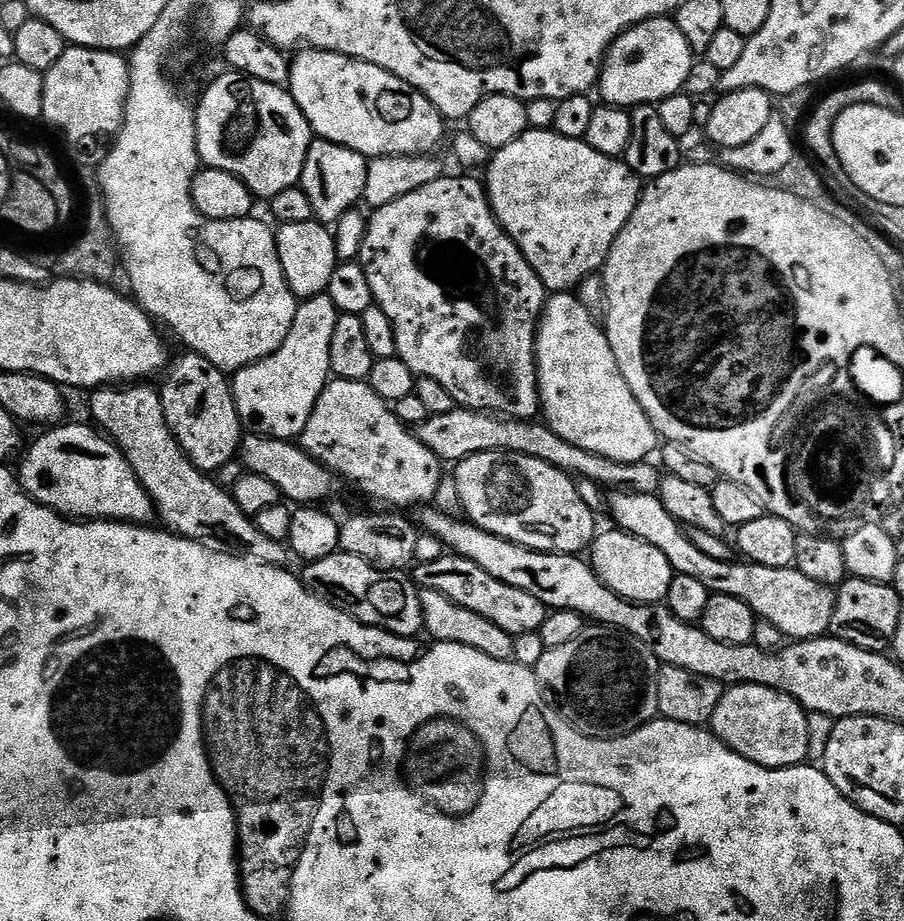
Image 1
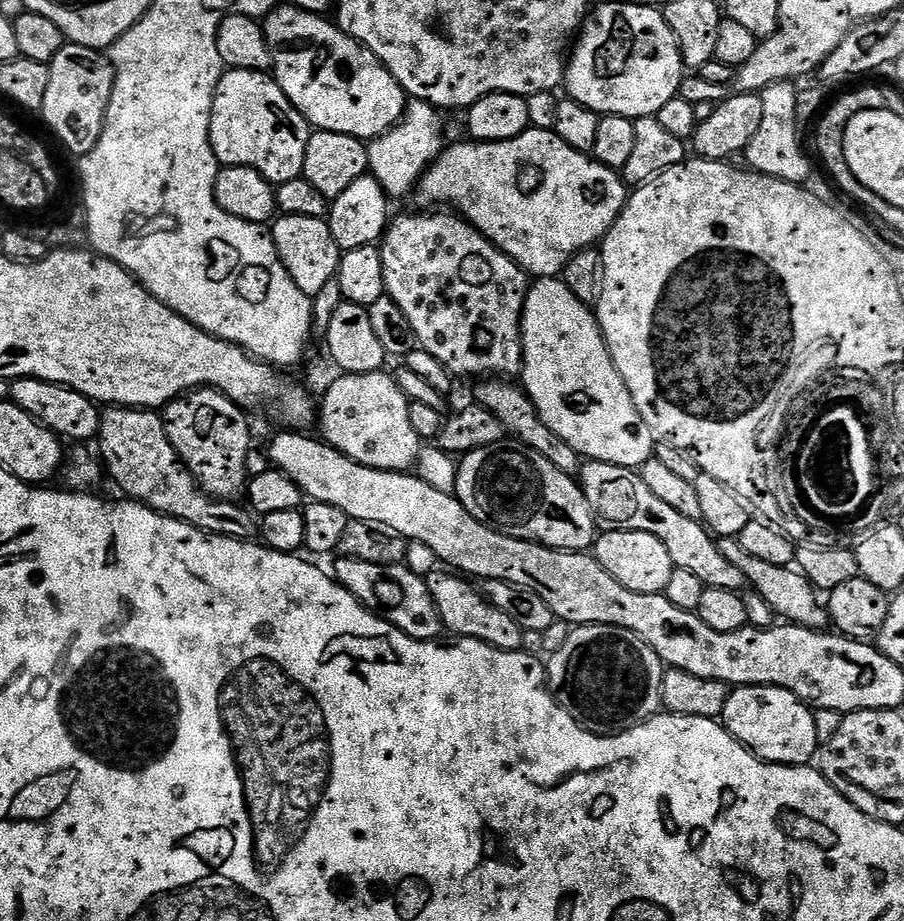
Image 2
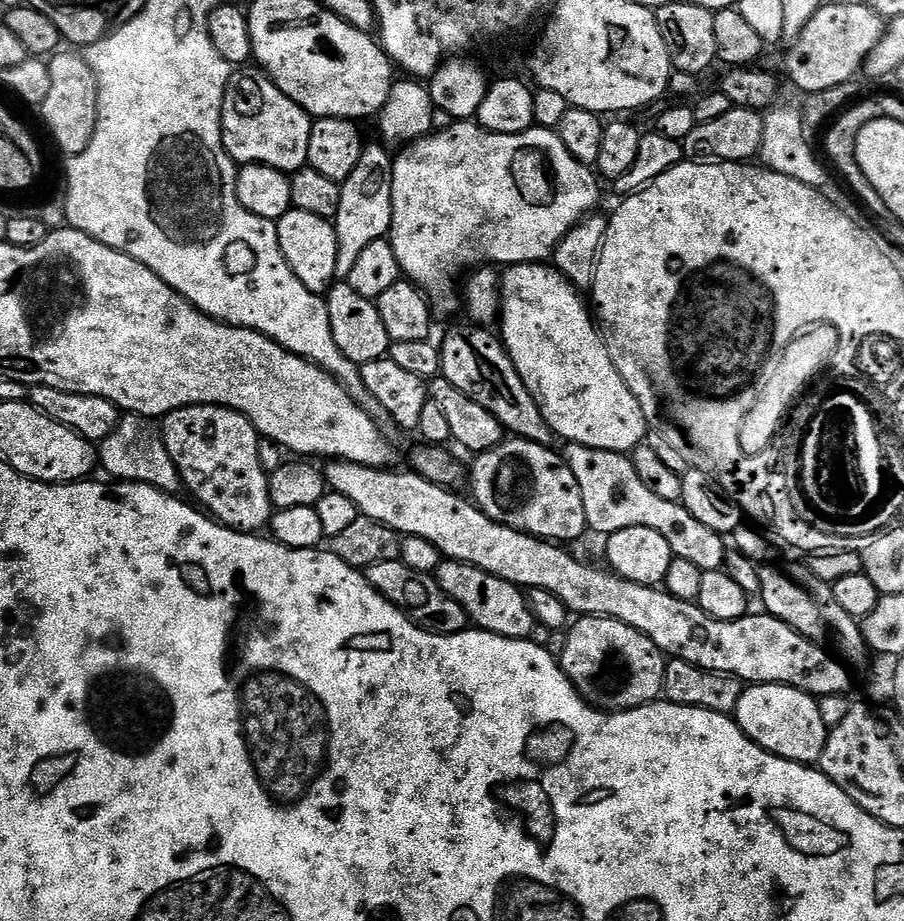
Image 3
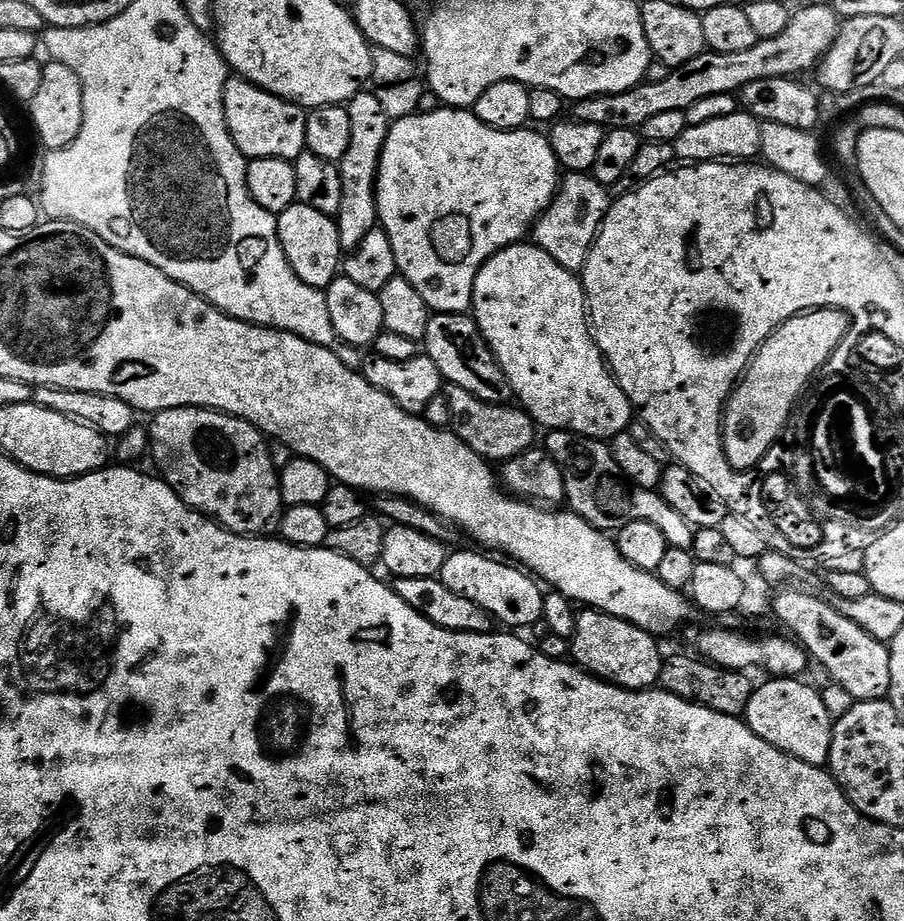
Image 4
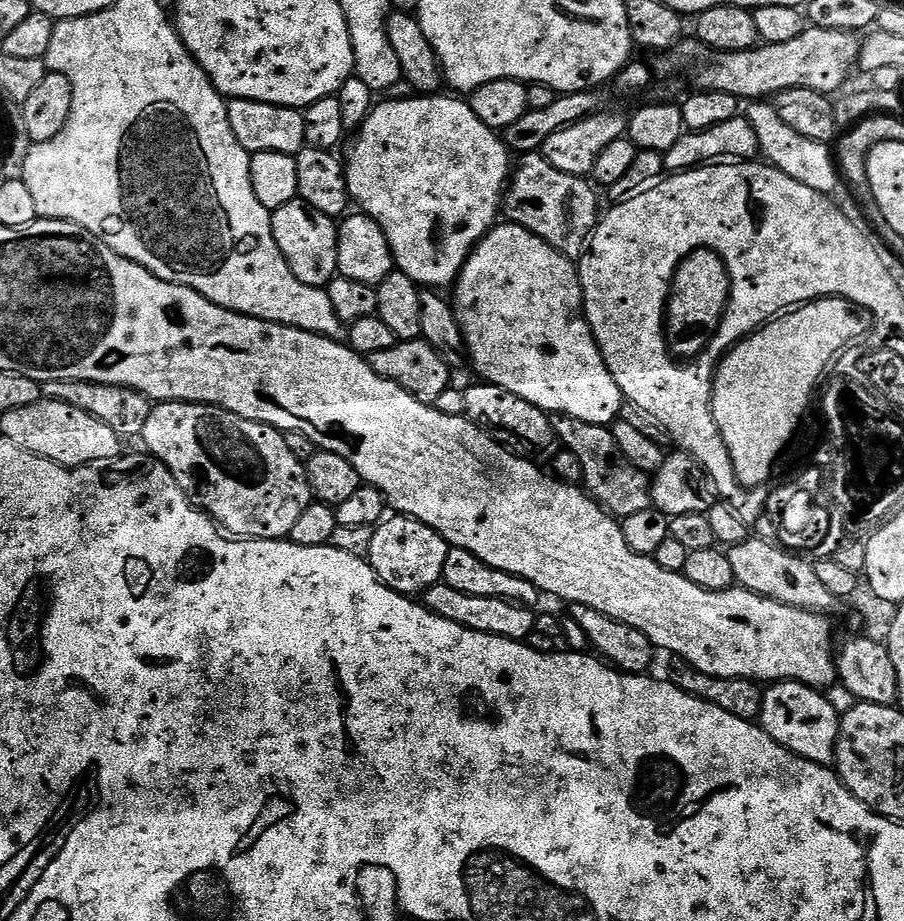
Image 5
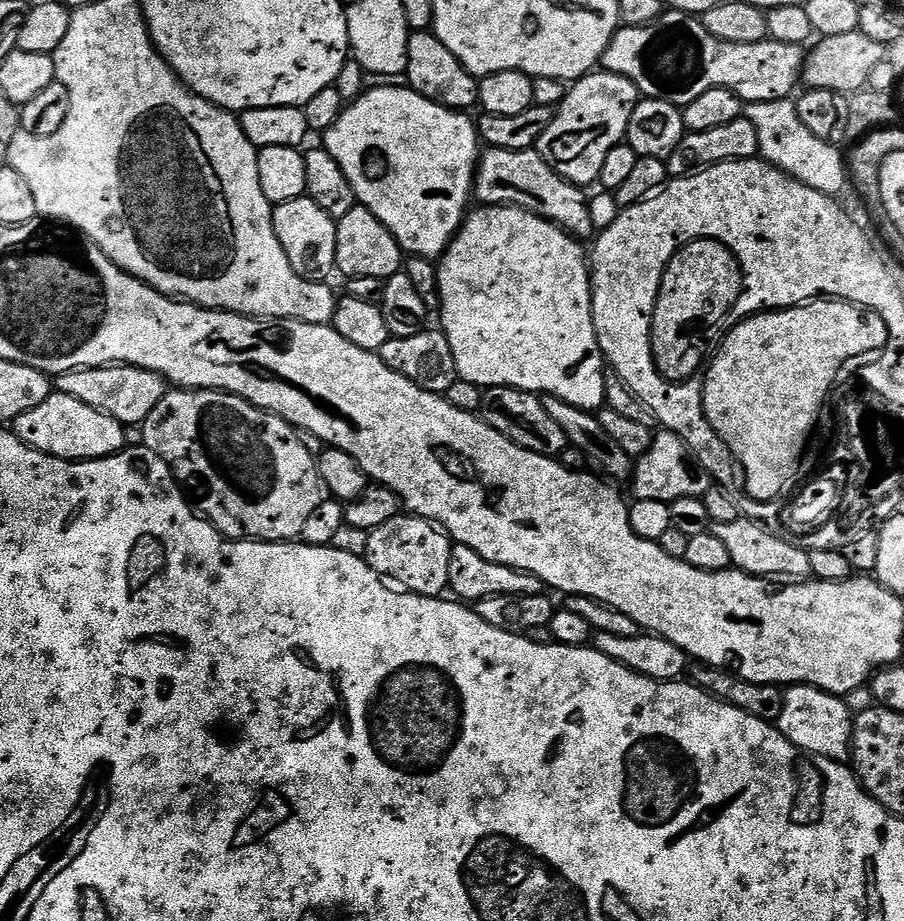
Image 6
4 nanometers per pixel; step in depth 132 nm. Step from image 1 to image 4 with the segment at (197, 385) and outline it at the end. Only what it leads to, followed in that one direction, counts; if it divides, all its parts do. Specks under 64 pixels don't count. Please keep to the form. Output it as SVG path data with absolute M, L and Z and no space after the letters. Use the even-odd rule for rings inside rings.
M175 408L157 412L151 420L151 459L156 459L163 479L172 485L172 489L184 499L188 507L215 520L220 527L227 528L238 536L263 537L267 533L264 531L279 521L285 507L280 493L280 473L278 464L272 461L269 441L260 429L236 416L214 412L210 408Z

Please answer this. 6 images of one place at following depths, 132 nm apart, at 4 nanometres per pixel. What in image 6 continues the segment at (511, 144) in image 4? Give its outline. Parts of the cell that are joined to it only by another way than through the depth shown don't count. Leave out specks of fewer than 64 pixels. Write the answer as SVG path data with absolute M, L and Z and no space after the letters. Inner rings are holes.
M410 87L370 89L351 101L338 122L322 134L322 146L342 166L357 201L394 234L408 256L425 256L431 261L443 256L473 203L482 141L477 125L468 116L471 115L430 102L430 98L422 98Z

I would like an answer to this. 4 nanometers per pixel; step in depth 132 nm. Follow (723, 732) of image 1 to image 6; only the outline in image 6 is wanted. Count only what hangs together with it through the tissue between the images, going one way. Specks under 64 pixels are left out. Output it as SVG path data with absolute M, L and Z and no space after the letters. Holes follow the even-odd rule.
M793 684L784 693L778 727L795 748L801 748L808 755L844 762L852 754L853 719L854 713L843 698L823 692L812 684Z

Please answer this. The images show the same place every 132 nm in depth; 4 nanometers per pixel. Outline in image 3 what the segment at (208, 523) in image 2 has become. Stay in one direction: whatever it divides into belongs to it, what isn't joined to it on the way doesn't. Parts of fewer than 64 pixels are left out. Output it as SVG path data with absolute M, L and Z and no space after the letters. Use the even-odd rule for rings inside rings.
M128 414L120 421L106 439L98 444L98 464L105 468L116 482L130 484L149 484L159 492L176 494L181 491L182 481L170 454L164 445L164 438L159 427L151 419L135 414Z

